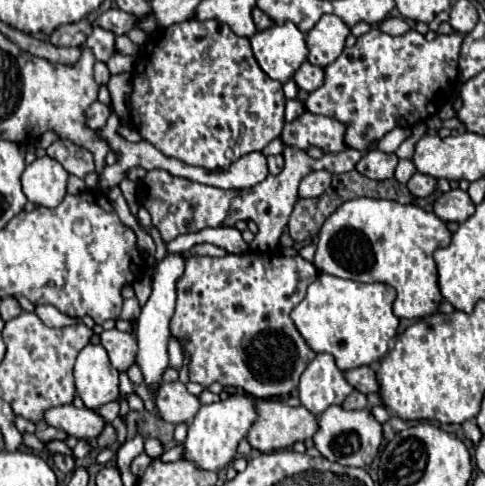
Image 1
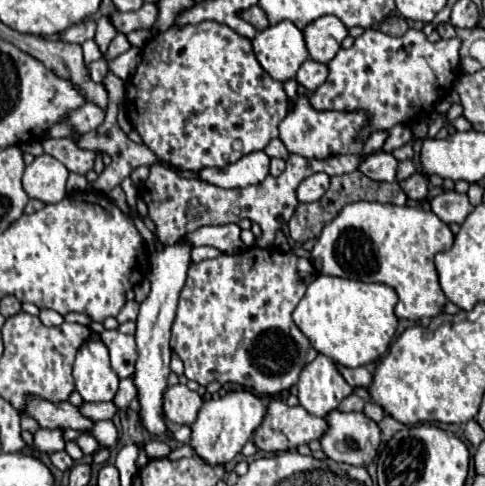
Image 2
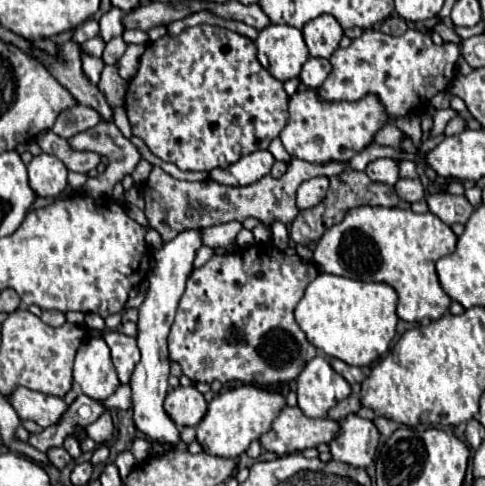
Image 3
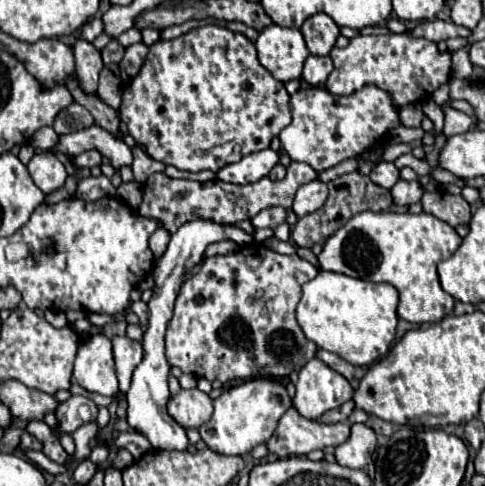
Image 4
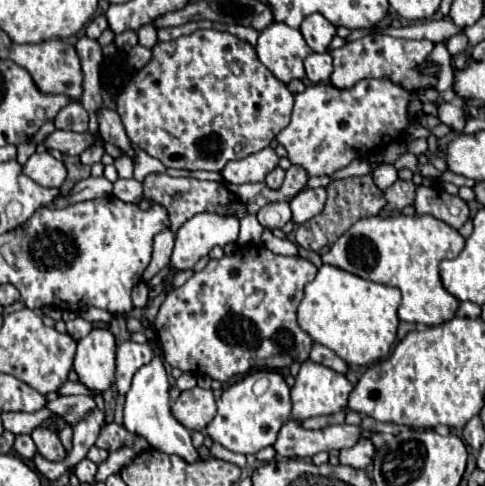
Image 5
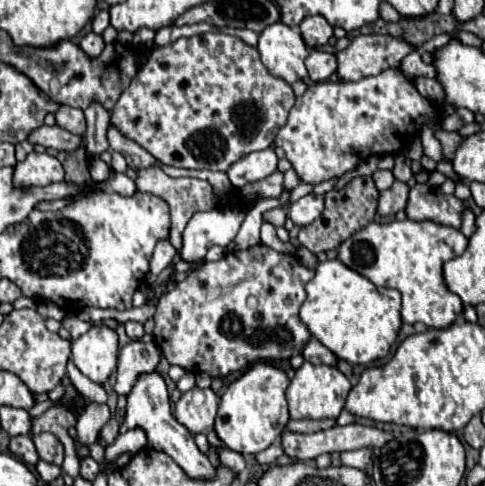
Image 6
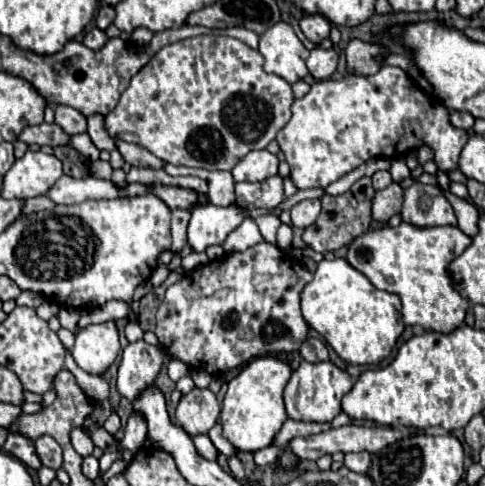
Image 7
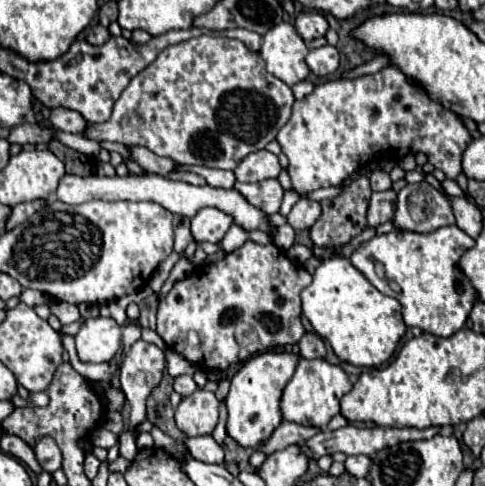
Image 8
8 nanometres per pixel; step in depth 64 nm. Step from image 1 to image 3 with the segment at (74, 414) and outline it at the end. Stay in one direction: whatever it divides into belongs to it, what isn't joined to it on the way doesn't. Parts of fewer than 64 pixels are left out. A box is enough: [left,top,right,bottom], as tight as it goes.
[8,388,68,428]

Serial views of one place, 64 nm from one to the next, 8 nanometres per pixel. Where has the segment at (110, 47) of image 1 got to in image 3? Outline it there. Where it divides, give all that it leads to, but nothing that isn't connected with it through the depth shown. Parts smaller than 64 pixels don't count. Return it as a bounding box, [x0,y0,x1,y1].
[100,8,124,42]

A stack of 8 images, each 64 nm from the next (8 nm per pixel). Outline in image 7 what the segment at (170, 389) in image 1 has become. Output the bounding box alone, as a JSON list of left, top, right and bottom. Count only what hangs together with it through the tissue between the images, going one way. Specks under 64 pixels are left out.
[176,388,220,434]

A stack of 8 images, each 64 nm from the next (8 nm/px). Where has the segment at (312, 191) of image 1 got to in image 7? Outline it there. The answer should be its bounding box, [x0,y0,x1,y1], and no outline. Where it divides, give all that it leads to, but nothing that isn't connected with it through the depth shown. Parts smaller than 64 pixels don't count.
[292,200,322,228]

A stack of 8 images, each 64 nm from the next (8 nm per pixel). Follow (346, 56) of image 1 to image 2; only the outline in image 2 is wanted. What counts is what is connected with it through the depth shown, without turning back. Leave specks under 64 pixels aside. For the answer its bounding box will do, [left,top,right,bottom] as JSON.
[310,28,460,142]

